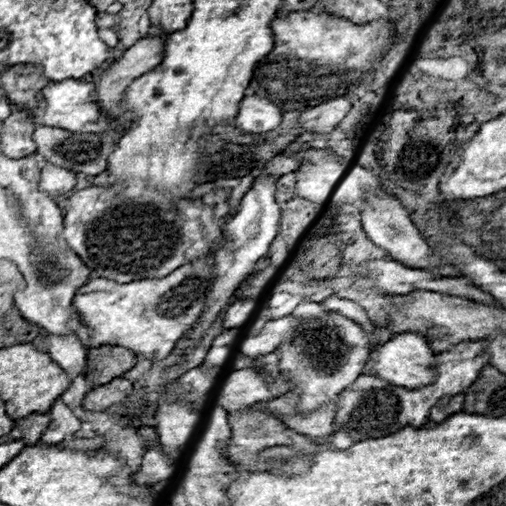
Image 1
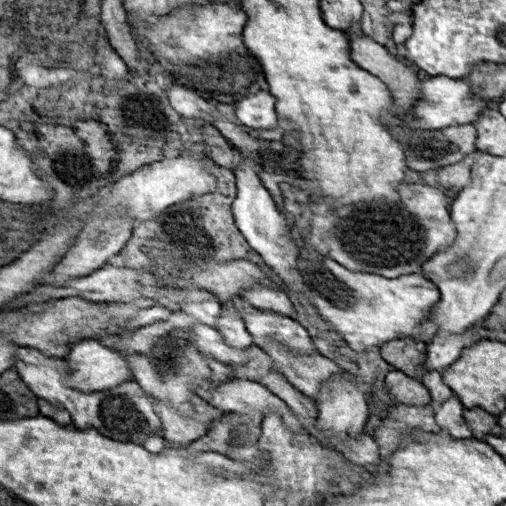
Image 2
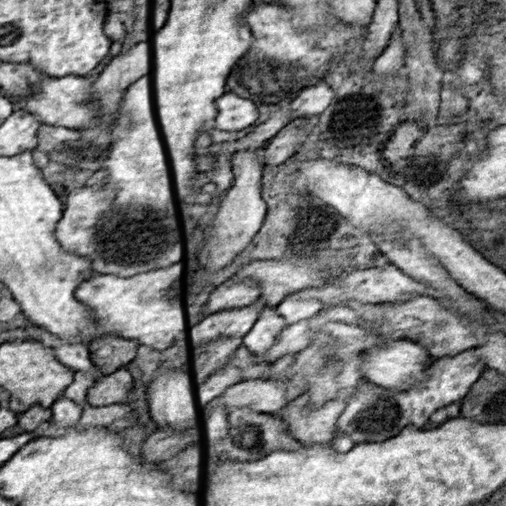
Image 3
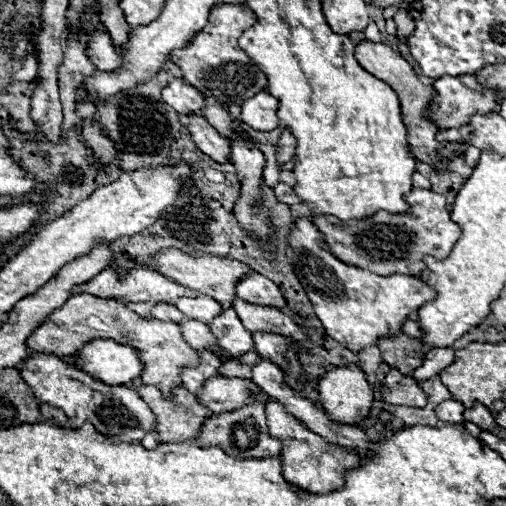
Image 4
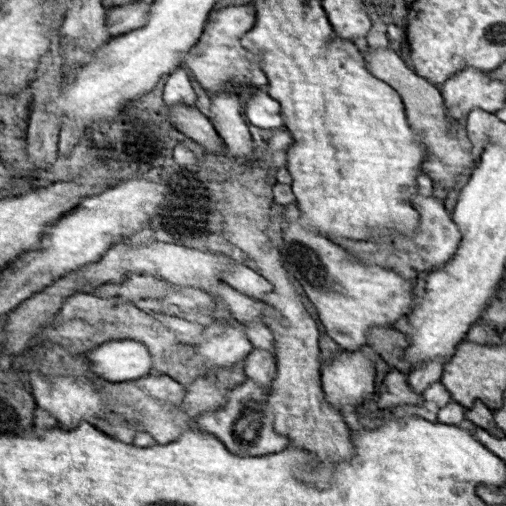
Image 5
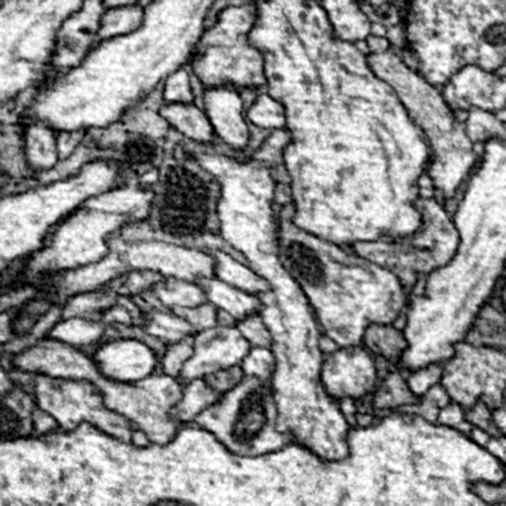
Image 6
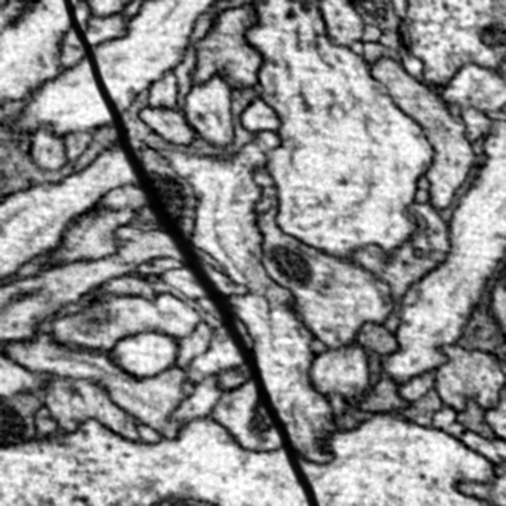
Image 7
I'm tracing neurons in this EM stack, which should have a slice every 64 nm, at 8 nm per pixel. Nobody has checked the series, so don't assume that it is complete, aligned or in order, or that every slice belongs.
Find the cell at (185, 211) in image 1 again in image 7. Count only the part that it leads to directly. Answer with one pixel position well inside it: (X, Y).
(427, 249)

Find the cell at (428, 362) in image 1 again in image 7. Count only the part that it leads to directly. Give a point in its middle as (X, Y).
(144, 354)

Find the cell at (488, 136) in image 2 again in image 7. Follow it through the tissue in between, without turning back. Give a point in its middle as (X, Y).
(478, 125)

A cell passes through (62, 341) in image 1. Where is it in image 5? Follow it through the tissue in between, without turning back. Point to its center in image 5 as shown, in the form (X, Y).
(419, 377)

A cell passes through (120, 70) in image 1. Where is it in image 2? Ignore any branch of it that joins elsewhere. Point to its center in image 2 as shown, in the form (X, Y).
(374, 58)

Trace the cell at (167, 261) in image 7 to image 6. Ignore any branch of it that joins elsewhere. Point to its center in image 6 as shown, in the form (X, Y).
(135, 282)

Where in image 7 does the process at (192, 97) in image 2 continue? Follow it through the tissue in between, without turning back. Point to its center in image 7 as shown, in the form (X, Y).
(163, 93)

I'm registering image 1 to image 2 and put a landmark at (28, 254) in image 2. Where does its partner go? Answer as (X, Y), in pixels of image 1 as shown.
(465, 247)

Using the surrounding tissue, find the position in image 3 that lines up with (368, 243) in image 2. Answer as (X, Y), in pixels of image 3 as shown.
(148, 242)

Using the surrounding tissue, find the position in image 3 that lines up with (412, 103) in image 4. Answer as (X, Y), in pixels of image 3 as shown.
(104, 102)

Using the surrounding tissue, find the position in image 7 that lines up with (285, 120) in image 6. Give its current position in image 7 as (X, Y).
(277, 124)

